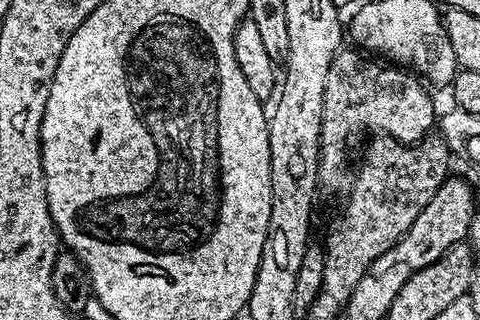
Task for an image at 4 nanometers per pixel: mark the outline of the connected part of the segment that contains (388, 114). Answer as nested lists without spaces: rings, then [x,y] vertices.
[[[355,48],[340,50],[325,84],[319,145],[319,181],[324,191],[348,185],[347,142],[361,137],[366,130],[379,130],[375,132],[398,142],[414,144],[428,137],[437,122],[432,91],[416,75],[406,68],[362,56],[367,57]]]

